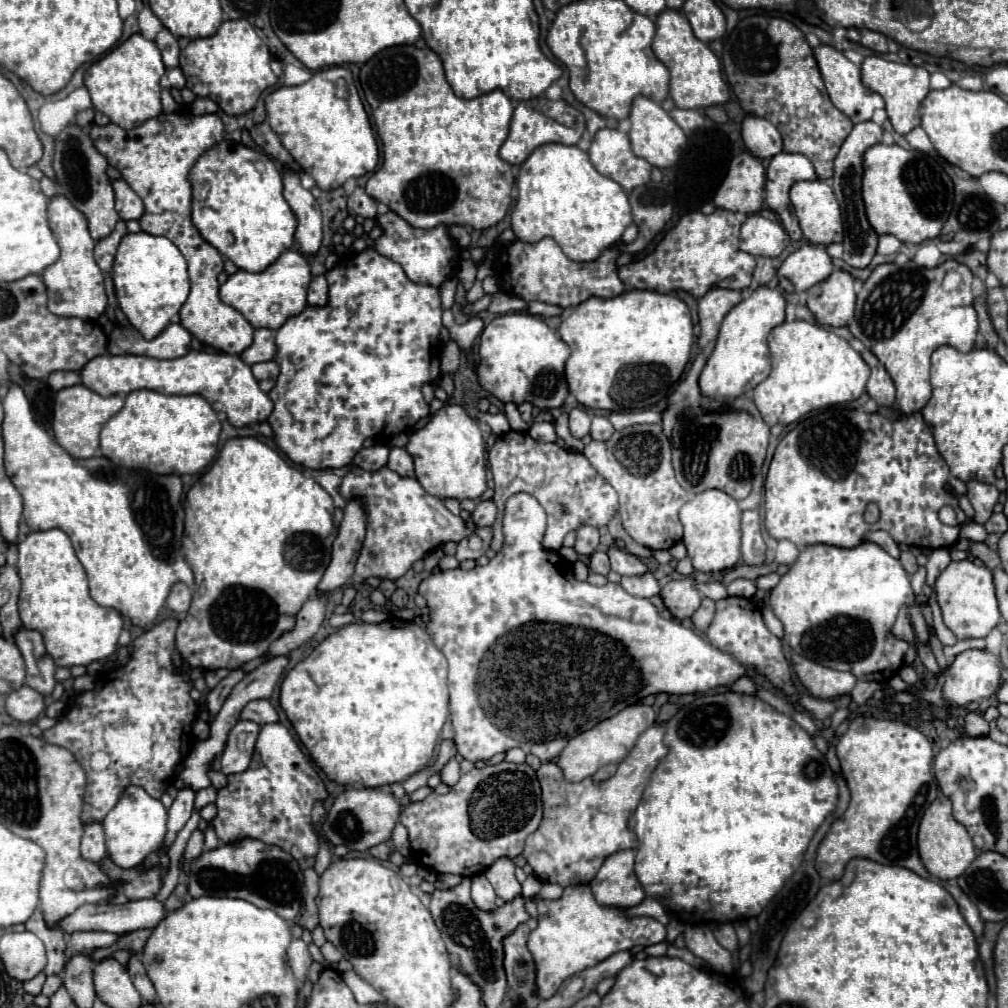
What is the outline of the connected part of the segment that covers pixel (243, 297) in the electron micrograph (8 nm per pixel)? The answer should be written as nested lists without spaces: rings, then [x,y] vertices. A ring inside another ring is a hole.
[[[289,249],[261,273],[249,273],[239,269],[219,287],[219,297],[225,305],[243,313],[243,317],[253,327],[279,329],[287,319],[299,315],[307,307],[305,295],[309,281],[311,281],[311,269],[307,259],[295,249]]]

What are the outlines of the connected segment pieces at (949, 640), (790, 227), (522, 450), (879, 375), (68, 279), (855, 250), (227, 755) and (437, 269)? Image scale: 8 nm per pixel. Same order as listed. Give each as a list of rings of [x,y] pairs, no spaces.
[[[935,595],[929,599],[929,607],[933,609],[933,619],[935,619],[935,633],[937,633],[937,637],[939,637],[939,641],[943,643],[943,645],[955,645],[957,643],[957,639],[955,639],[955,635],[943,625],[943,621],[941,621],[941,615],[939,615],[939,607],[937,607],[937,603],[935,603]]]
[[[779,153],[771,159],[767,167],[767,183],[765,183],[765,201],[767,205],[779,215],[785,231],[793,241],[801,241],[801,229],[795,213],[789,209],[789,189],[795,181],[801,179],[815,179],[813,163],[803,155],[793,153]]]
[[[509,431],[497,437],[493,449],[489,451],[489,463],[495,481],[493,503],[497,505],[497,519],[493,523],[491,539],[493,551],[499,551],[503,545],[501,519],[505,501],[521,491],[527,491],[543,505],[547,513],[547,533],[543,537],[543,545],[551,551],[559,551],[563,537],[569,531],[575,531],[583,525],[603,527],[617,513],[619,501],[615,489],[591,467],[583,453],[573,453],[565,447],[559,447],[557,443],[541,443],[525,433]]]
[[[871,351],[861,353],[863,361],[871,367],[871,377],[867,381],[867,393],[873,397],[881,407],[891,407],[895,403],[895,385],[885,371],[885,367],[879,363],[879,359]]]
[[[61,195],[49,201],[47,215],[49,227],[57,239],[57,245],[61,247],[61,257],[57,259],[57,263],[47,267],[41,275],[49,297],[47,307],[59,317],[79,317],[83,321],[93,321],[103,315],[107,307],[107,295],[103,287],[103,273],[93,259],[95,241],[89,235],[87,219]]]
[[[863,121],[857,123],[853,127],[853,131],[849,133],[849,137],[845,139],[845,143],[841,145],[837,157],[835,157],[835,175],[833,175],[833,191],[837,195],[837,201],[841,205],[841,213],[843,213],[843,227],[845,227],[845,239],[843,239],[843,261],[851,267],[857,269],[865,269],[875,251],[877,251],[877,233],[873,231],[873,227],[869,225],[867,217],[865,217],[865,209],[863,209],[863,201],[861,201],[861,177],[863,177],[863,153],[881,143],[881,133],[883,129],[873,123],[873,121]]]
[[[239,721],[227,739],[227,747],[223,755],[219,757],[219,771],[225,775],[241,773],[249,767],[253,751],[255,751],[255,741],[259,737],[261,727],[253,721]]]
[[[391,211],[387,215],[379,215],[375,223],[385,229],[385,233],[375,241],[375,249],[383,253],[387,259],[399,263],[411,281],[439,287],[447,277],[455,273],[457,247],[449,237],[445,225],[439,225],[435,229],[415,229],[407,225],[407,221],[403,221],[397,213]]]

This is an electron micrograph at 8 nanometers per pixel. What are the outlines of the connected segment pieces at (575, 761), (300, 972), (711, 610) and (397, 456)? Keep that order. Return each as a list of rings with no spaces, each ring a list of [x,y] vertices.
[[[631,705],[631,709],[623,709],[623,713],[617,713],[615,717],[601,721],[599,725],[595,725],[595,729],[589,729],[587,733],[573,737],[567,743],[567,747],[561,751],[561,755],[555,759],[555,763],[561,767],[567,781],[579,783],[587,777],[593,777],[599,767],[623,761],[623,757],[627,755],[625,745],[629,745],[629,751],[631,751],[639,735],[645,729],[649,729],[653,723],[655,723],[655,711],[649,705]]]
[[[295,939],[287,949],[287,957],[289,957],[289,965],[293,969],[293,975],[297,977],[299,983],[303,983],[307,979],[311,963],[313,963],[307,945],[301,939]]]
[[[703,599],[703,601],[701,601],[701,607],[693,613],[691,621],[693,621],[693,625],[695,625],[699,631],[705,631],[705,629],[709,627],[713,615],[715,615],[715,601]]]
[[[391,447],[387,467],[393,469],[395,473],[403,475],[403,477],[413,477],[415,475],[415,471],[413,471],[413,457],[403,447]]]

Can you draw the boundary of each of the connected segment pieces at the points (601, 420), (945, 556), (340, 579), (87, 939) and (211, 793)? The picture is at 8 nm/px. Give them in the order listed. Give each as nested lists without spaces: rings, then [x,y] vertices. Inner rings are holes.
[[[593,415],[593,423],[591,423],[591,437],[595,441],[607,441],[613,435],[613,425],[607,421],[607,417],[603,415]]]
[[[935,549],[931,555],[929,555],[929,563],[927,563],[927,583],[933,587],[935,579],[939,577],[939,573],[951,563],[951,557],[949,557],[949,549]]]
[[[349,501],[345,507],[345,517],[341,521],[339,533],[333,541],[331,563],[323,579],[319,581],[317,591],[333,593],[351,581],[359,557],[359,549],[363,545],[363,533],[365,533],[363,509],[359,509],[359,501]]]
[[[73,933],[69,935],[67,955],[77,955],[79,951],[93,949],[93,947],[109,947],[115,943],[119,935],[113,933]]]
[[[215,787],[201,789],[201,791],[197,793],[197,797],[195,797],[195,809],[197,809],[197,811],[201,811],[205,805],[215,803],[215,799],[217,799],[217,789],[215,789]]]

